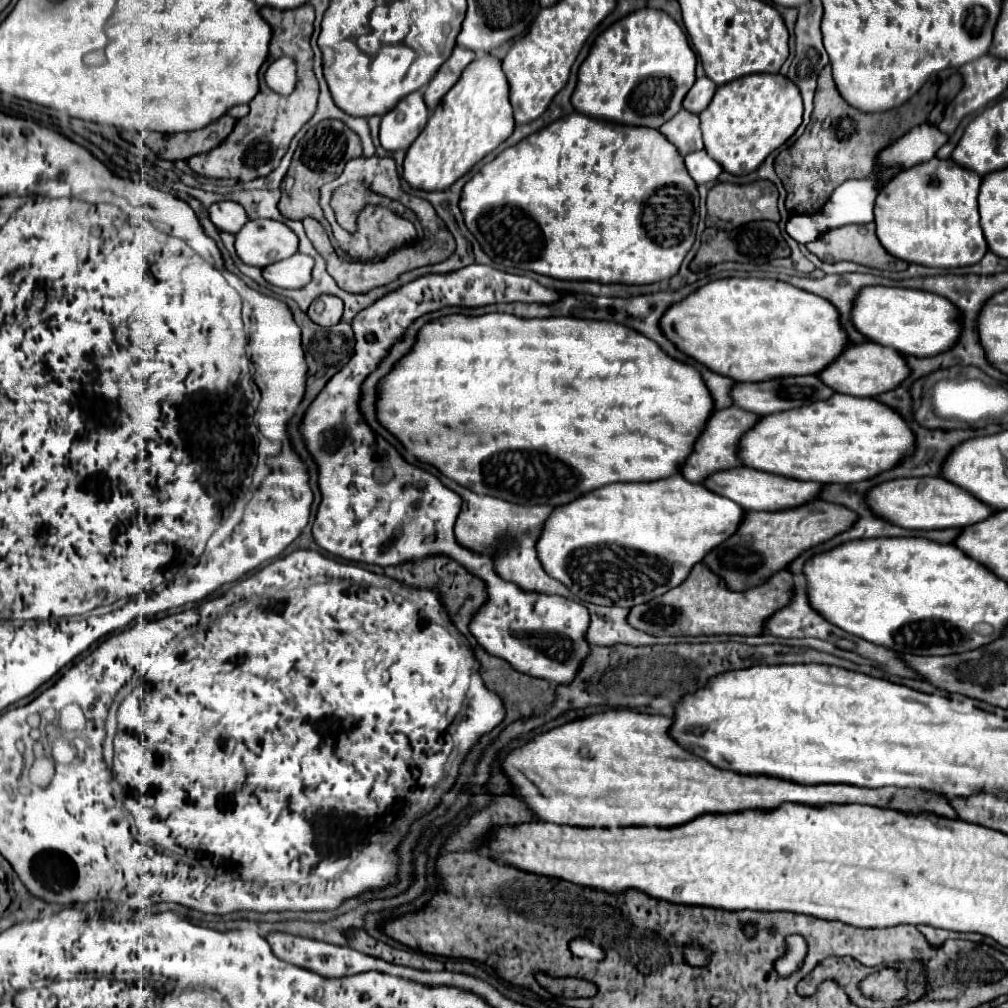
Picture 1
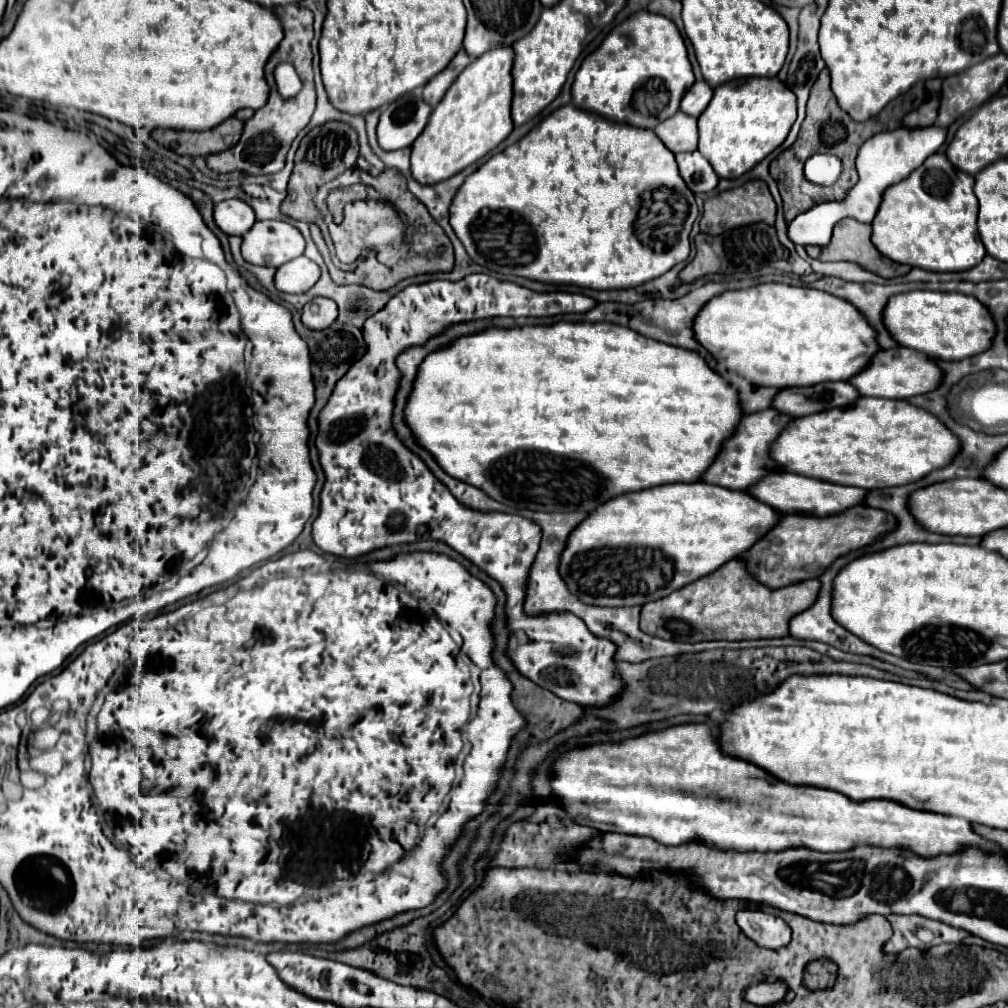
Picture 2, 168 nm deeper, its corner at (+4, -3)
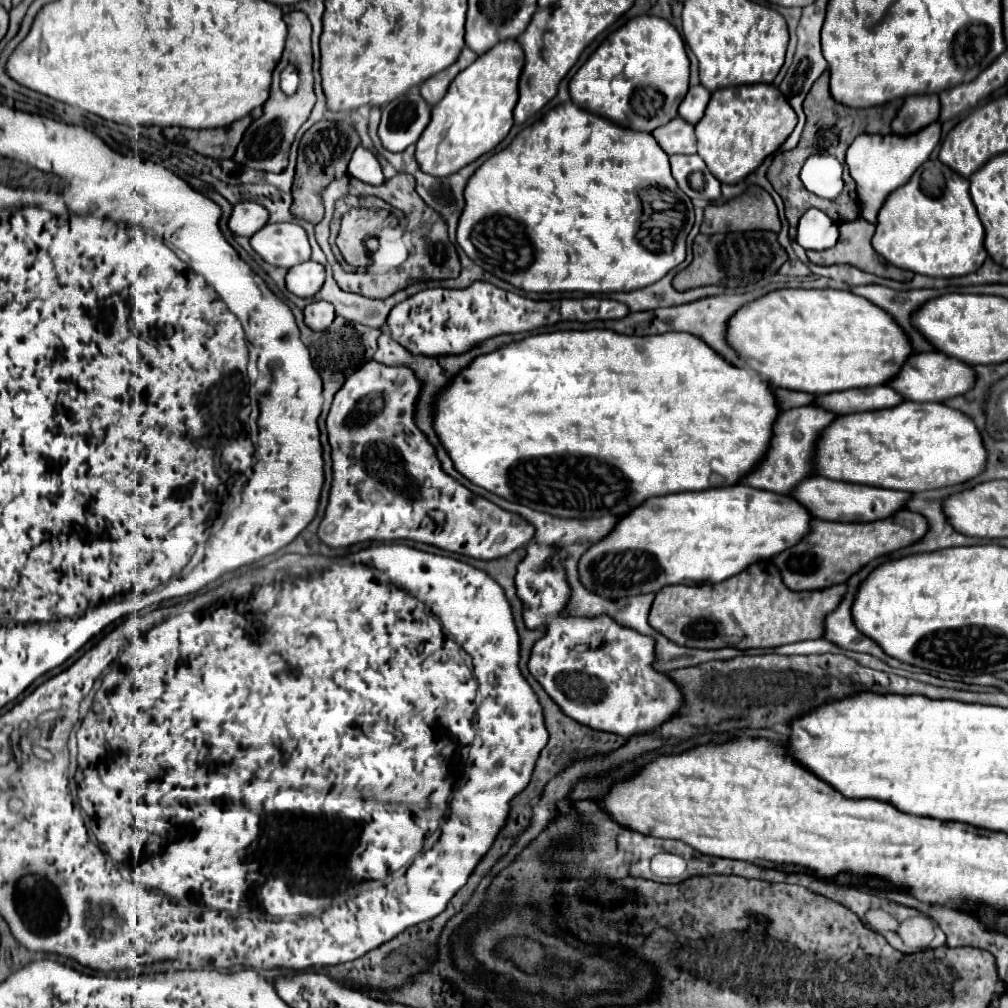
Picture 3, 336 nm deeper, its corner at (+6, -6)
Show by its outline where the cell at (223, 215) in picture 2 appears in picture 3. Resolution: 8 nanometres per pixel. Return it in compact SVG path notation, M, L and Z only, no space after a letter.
M238 202L232 206L228 228L236 236L252 236L268 222L268 212L256 202Z

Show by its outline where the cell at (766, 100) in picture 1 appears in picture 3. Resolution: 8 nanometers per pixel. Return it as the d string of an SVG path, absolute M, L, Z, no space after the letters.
M744 84L744 86L732 86L716 90L710 98L710 104L702 116L702 120L696 124L696 138L698 138L698 156L706 162L708 170L724 184L738 184L744 180L750 172L754 172L762 160L770 154L774 154L788 134L796 126L796 114L788 100L780 94L780 90L772 84Z

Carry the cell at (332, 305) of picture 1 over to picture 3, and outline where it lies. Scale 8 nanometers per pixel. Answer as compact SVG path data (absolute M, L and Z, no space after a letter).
M312 302L304 308L304 322L310 330L322 332L326 330L334 320L334 310L332 304L328 302Z

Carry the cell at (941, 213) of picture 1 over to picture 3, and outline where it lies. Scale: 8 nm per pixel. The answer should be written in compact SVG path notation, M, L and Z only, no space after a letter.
M940 160L924 162L912 178L896 188L884 202L876 234L874 250L890 264L934 278L966 276L976 272L984 260L984 228L970 198L970 184Z

